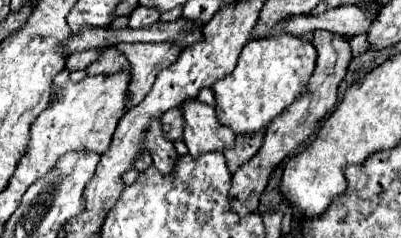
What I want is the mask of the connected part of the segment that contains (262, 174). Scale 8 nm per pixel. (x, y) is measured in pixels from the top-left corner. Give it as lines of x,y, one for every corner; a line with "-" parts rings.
314,30
312,36
314,36
312,44
318,50
318,62
316,62
316,70
310,78
306,98
298,98
298,102
294,102
294,106
290,106
290,110
286,110
286,114
282,114
282,118
274,118
274,122
270,122
270,130
266,130
264,144
258,150
258,154
254,158
250,158
250,162
242,164
232,176
230,200
234,204
236,214
240,214
240,216
246,216
246,214
258,210
260,196
262,196
274,168
280,162
284,162
286,158
290,158
314,134
322,116
326,116
336,104
338,86
340,86
342,78
346,76
348,62
352,60
350,42
346,40
346,36
334,34
334,32
328,32
328,30

